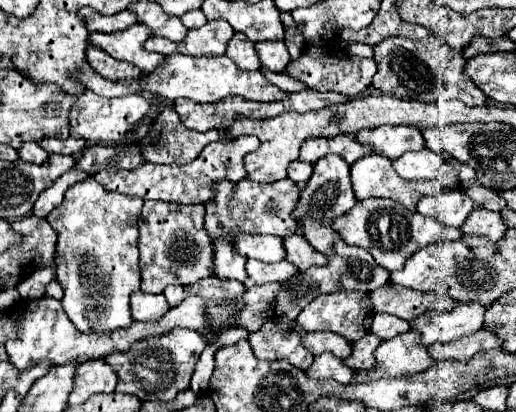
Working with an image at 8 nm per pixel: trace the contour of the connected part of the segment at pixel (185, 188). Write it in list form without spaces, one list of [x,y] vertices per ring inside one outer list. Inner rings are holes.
[[[220,137],[212,145],[206,145],[196,157],[196,161],[188,165],[158,165],[158,163],[142,163],[140,167],[128,171],[118,167],[106,167],[94,175],[94,179],[110,191],[118,191],[124,195],[136,195],[140,199],[162,199],[172,203],[206,203],[216,197],[214,185],[228,179],[238,183],[248,177],[244,169],[244,157],[260,147],[258,137]]]

